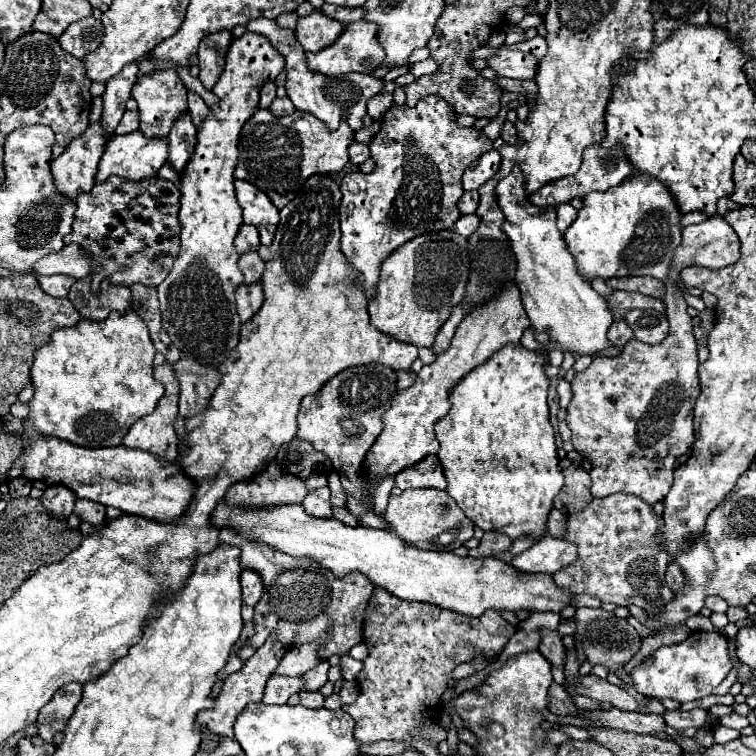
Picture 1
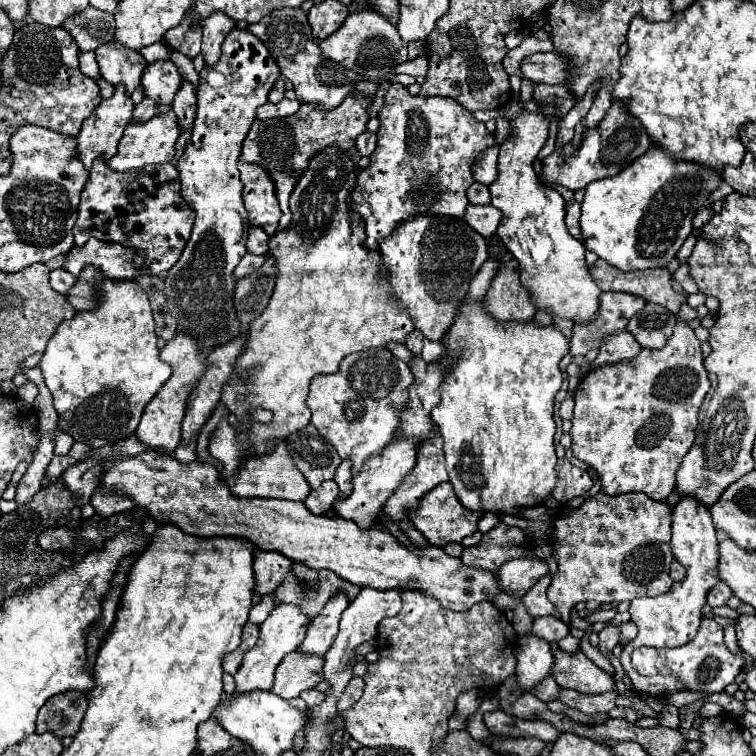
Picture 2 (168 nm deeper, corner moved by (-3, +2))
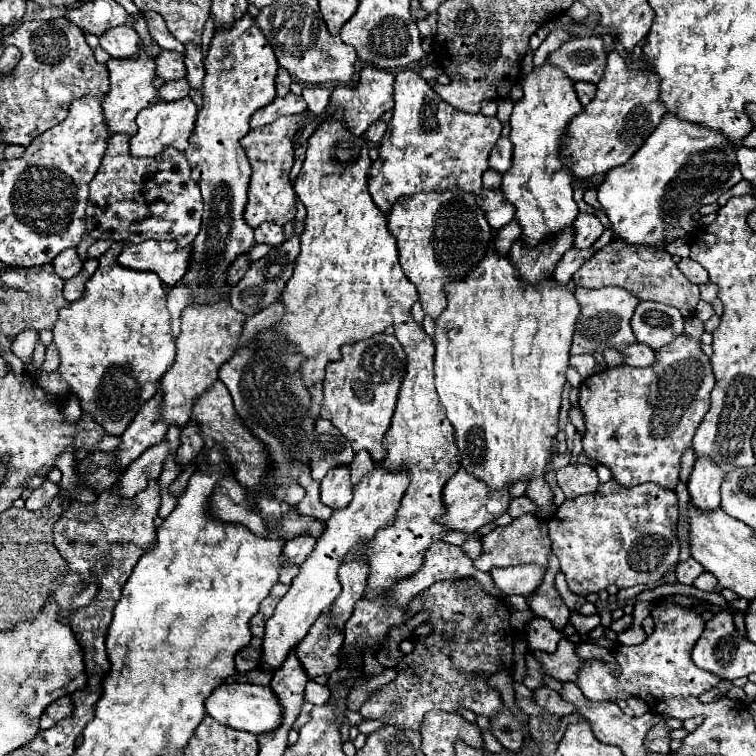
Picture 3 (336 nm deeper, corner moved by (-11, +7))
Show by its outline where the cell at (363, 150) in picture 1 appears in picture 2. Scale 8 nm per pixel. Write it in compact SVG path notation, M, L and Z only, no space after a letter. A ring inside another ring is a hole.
M363 132L357 138L357 150L361 152L361 156L371 156L371 152L375 150L375 142L377 142L377 134L373 132Z

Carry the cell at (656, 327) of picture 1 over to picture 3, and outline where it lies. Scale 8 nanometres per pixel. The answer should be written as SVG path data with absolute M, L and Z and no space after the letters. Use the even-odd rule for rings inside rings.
M641 301L631 317L631 329L639 343L659 351L683 333L683 315L675 307L655 301Z

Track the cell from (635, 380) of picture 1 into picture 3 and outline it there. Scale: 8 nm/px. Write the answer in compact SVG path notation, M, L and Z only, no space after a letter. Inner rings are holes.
M681 335L659 353L655 353L655 365L637 369L629 365L603 369L587 379L579 387L579 407L585 417L585 435L583 451L589 459L607 465L613 471L613 477L623 487L635 487L641 483L657 483L667 489L675 489L679 481L679 461L695 429L699 427L703 415L709 411L709 393L715 385L713 369L709 357L701 351L699 341Z

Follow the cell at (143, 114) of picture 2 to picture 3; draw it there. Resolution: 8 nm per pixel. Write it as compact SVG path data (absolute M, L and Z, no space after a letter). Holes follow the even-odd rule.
M179 79L179 81L167 81L159 87L159 99L163 101L177 101L183 99L185 95L189 95L189 83L187 79Z

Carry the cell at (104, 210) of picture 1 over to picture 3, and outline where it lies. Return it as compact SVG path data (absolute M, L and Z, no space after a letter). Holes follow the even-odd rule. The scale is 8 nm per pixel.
M111 135L101 167L89 183L89 205L87 205L87 231L93 239L107 241L133 241L140 243L149 239L155 241L177 241L179 247L193 243L199 233L203 215L203 199L199 185L191 179L191 167L185 155L173 147L167 147L163 155L155 157L133 157L129 153L129 135Z

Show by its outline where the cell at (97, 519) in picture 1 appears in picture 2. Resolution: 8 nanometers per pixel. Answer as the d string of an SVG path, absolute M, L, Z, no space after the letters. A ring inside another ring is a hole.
M97 488L91 496L91 506L95 508L95 514L107 518L111 514L119 514L119 512L129 512L135 508L135 504L121 496L121 494L105 494L101 488Z

